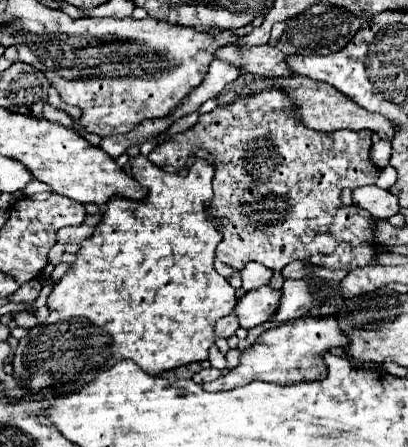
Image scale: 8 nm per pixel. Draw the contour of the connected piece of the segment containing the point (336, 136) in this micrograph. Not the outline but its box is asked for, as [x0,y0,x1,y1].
[148,89,382,271]

